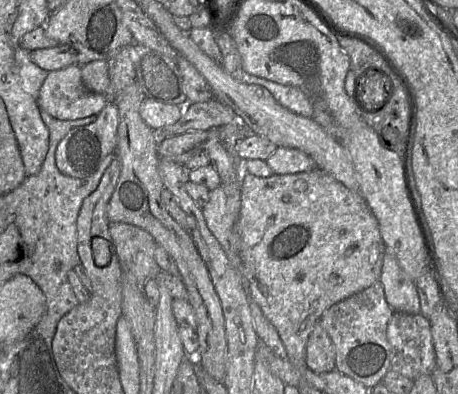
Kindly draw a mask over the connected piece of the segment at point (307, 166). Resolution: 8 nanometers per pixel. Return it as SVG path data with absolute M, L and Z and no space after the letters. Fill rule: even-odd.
M278 147L266 162L278 175L310 172L317 167L307 153L288 147Z

